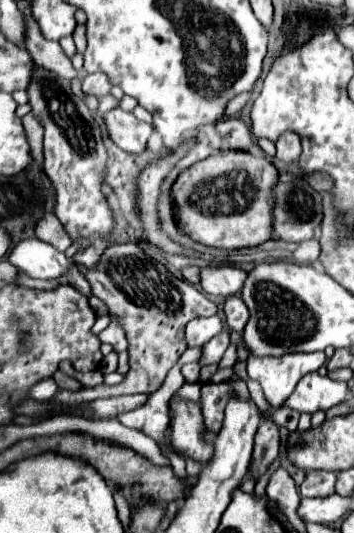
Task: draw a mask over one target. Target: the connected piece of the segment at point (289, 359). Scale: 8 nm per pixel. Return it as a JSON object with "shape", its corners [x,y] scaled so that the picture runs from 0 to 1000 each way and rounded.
{"shape":[[[695,651],[695,659],[701,707],[740,722],[740,734],[768,764],[791,764],[819,745],[819,734],[831,734],[853,704],[898,696],[921,681],[915,659],[808,662],[797,670],[729,670],[706,659],[706,651]]]}

